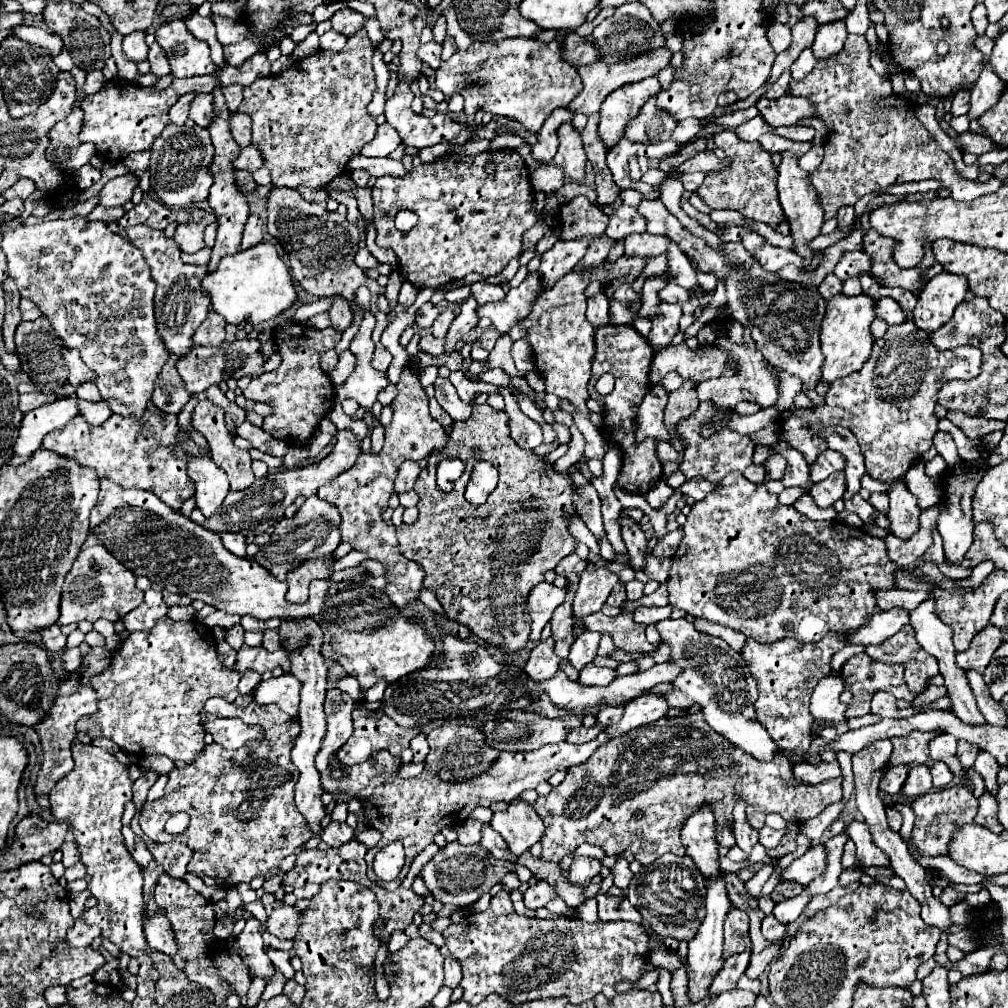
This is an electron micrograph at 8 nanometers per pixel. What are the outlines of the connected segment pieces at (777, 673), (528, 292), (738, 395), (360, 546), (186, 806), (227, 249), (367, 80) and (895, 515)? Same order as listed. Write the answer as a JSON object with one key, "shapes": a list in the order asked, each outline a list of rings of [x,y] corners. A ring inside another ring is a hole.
{"shapes":[[[[827,634],[817,644],[801,644],[797,640],[779,640],[773,644],[759,644],[755,640],[747,640],[743,648],[743,660],[749,666],[753,678],[757,680],[759,698],[755,702],[755,712],[759,722],[767,728],[771,738],[783,746],[783,750],[791,750],[791,754],[805,754],[811,744],[811,724],[813,716],[809,712],[811,692],[817,682],[831,674],[831,656],[845,646],[839,634]]],[[[529,272],[519,288],[511,288],[501,302],[491,302],[487,306],[479,306],[477,316],[487,316],[493,320],[493,326],[507,334],[515,324],[527,318],[531,312],[531,302],[539,298],[539,272]]],[[[745,330],[745,346],[737,346],[733,344],[727,336],[719,338],[715,346],[727,350],[731,356],[735,356],[735,364],[737,364],[737,372],[731,378],[717,378],[717,380],[705,380],[697,386],[697,396],[701,402],[715,402],[715,406],[719,408],[735,408],[739,402],[755,402],[761,408],[771,408],[777,404],[777,380],[771,374],[771,370],[767,368],[767,362],[763,358],[763,354],[755,348],[755,342],[751,340],[749,332]]],[[[409,362],[397,382],[397,398],[391,404],[393,408],[393,420],[385,428],[385,446],[379,454],[361,454],[353,468],[331,480],[329,484],[319,488],[319,498],[337,504],[341,514],[341,540],[351,544],[353,550],[369,554],[369,558],[379,560],[387,566],[387,578],[389,584],[385,588],[385,594],[397,604],[399,608],[407,608],[413,600],[419,598],[419,592],[423,588],[425,572],[417,562],[407,560],[399,552],[399,542],[395,536],[395,526],[391,522],[385,522],[381,518],[383,510],[389,506],[389,498],[395,492],[393,482],[399,466],[405,460],[425,460],[435,450],[443,450],[447,444],[449,434],[445,428],[431,418],[429,414],[429,400],[427,394],[419,382],[419,370],[413,362]]],[[[209,698],[205,702],[205,708],[213,708],[217,716],[233,716],[241,718],[243,722],[261,724],[265,732],[265,740],[261,742],[249,742],[239,750],[223,750],[219,744],[209,744],[201,752],[199,758],[195,758],[191,764],[187,764],[183,770],[173,768],[169,772],[169,782],[165,786],[165,794],[159,800],[147,802],[139,814],[141,830],[153,840],[153,842],[183,842],[193,850],[193,858],[187,866],[187,872],[193,872],[199,876],[207,886],[219,886],[229,888],[241,882],[251,882],[255,876],[265,876],[269,870],[277,868],[283,858],[289,854],[295,854],[297,848],[301,848],[313,834],[307,830],[307,822],[303,822],[303,816],[295,810],[293,800],[293,788],[299,778],[299,772],[295,770],[291,762],[291,746],[297,738],[297,720],[283,714],[275,704],[257,704],[255,700],[247,706],[233,706],[227,700],[221,698]],[[175,812],[187,812],[191,822],[189,828],[181,834],[167,834],[165,822],[169,820],[169,814]]],[[[217,86],[213,90],[213,100],[215,100],[215,112],[217,112],[217,118],[213,120],[213,124],[209,126],[209,132],[211,132],[211,140],[213,140],[213,146],[215,146],[215,158],[213,158],[213,164],[211,164],[211,172],[213,172],[213,180],[215,184],[211,186],[211,192],[209,192],[209,206],[213,208],[215,216],[217,216],[217,242],[213,246],[213,252],[211,252],[211,262],[209,262],[209,268],[217,268],[219,266],[219,260],[227,254],[235,254],[237,252],[237,246],[241,244],[241,236],[243,236],[243,226],[249,218],[249,204],[247,204],[247,196],[239,190],[237,186],[237,180],[235,180],[235,166],[233,166],[233,160],[237,158],[237,154],[241,152],[239,144],[233,140],[231,136],[231,126],[229,126],[229,118],[231,118],[231,112],[227,110],[225,106],[225,98],[221,94],[221,86]]],[[[359,30],[347,40],[341,52],[317,50],[315,54],[297,60],[285,72],[259,78],[253,86],[243,90],[243,102],[237,112],[247,112],[253,118],[253,144],[263,152],[273,186],[325,188],[333,178],[341,176],[345,164],[375,138],[377,122],[367,112],[367,106],[373,100],[373,92],[377,88],[371,56],[371,40],[367,38],[365,30]]],[[[897,482],[891,492],[891,508],[887,512],[887,518],[891,522],[889,532],[897,538],[911,538],[915,530],[919,528],[919,514],[921,510],[917,508],[917,498],[905,488],[903,482]]]]}

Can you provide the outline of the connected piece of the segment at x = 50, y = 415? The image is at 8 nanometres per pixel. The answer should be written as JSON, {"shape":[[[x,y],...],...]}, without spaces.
{"shape":[[[59,398],[53,404],[45,404],[25,414],[19,430],[19,438],[15,442],[17,456],[31,456],[41,448],[41,440],[55,428],[65,426],[79,414],[77,398]]]}

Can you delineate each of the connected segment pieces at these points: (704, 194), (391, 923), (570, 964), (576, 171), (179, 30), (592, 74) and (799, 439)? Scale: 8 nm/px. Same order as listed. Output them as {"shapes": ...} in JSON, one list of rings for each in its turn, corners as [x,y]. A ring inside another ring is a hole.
{"shapes":[[[[723,130],[723,132],[715,134],[715,138],[723,138],[721,148],[733,160],[733,164],[731,164],[731,168],[723,170],[723,172],[713,172],[713,174],[705,176],[705,182],[697,190],[701,200],[711,208],[737,210],[745,218],[755,220],[755,222],[765,222],[773,230],[787,236],[789,226],[787,226],[787,220],[785,220],[783,209],[777,198],[777,170],[771,162],[771,154],[761,150],[759,142],[739,140],[733,130]]],[[[403,888],[395,892],[387,892],[387,890],[373,890],[373,892],[379,900],[379,916],[383,918],[385,924],[385,928],[373,932],[373,936],[381,944],[387,944],[395,930],[403,932],[413,922],[415,912],[419,912],[425,900],[417,896],[413,890],[403,890]]],[[[499,892],[491,898],[491,906],[479,914],[467,914],[463,922],[451,924],[443,932],[445,944],[451,956],[463,968],[461,986],[465,990],[463,1000],[469,1004],[483,1002],[489,994],[499,994],[503,1000],[513,1004],[523,1004],[539,998],[559,998],[567,996],[571,1004],[583,1004],[595,998],[605,984],[619,984],[623,980],[639,982],[645,958],[649,952],[649,938],[641,924],[635,922],[595,922],[589,924],[581,918],[525,918],[513,910],[511,898],[507,892]]],[[[565,122],[557,130],[559,136],[559,150],[555,154],[555,164],[563,170],[563,174],[569,180],[583,180],[585,178],[585,164],[587,156],[583,150],[581,134],[571,126],[571,122]]],[[[183,20],[165,22],[155,32],[155,40],[165,50],[171,64],[171,74],[175,78],[203,76],[215,72],[215,64],[209,58],[207,42],[193,38]]],[[[659,48],[659,50],[651,50],[651,54],[639,54],[635,58],[623,58],[623,62],[613,62],[613,64],[605,64],[605,62],[597,62],[597,64],[585,64],[585,66],[579,66],[577,72],[583,80],[583,90],[581,94],[569,104],[569,110],[571,112],[581,112],[581,114],[595,114],[599,112],[599,106],[601,102],[617,88],[625,86],[625,84],[631,84],[631,82],[641,82],[643,78],[649,78],[649,76],[655,76],[657,70],[665,68],[671,60],[671,52],[667,48]]],[[[907,320],[905,324],[889,326],[885,336],[875,340],[873,352],[871,352],[869,360],[863,364],[863,368],[851,376],[835,380],[829,386],[829,392],[825,394],[825,402],[821,406],[815,406],[811,410],[793,406],[789,410],[789,416],[781,420],[779,434],[783,436],[783,440],[789,446],[793,446],[795,450],[799,450],[803,454],[807,464],[813,464],[815,458],[823,450],[827,450],[827,442],[823,442],[823,438],[819,436],[819,430],[823,430],[825,426],[831,426],[831,424],[847,426],[855,434],[859,446],[861,446],[861,452],[867,458],[865,466],[869,476],[875,480],[881,480],[881,482],[891,482],[891,480],[903,476],[909,470],[909,466],[915,460],[919,460],[923,452],[927,452],[931,448],[931,444],[933,444],[931,440],[933,440],[937,424],[939,424],[933,410],[935,410],[937,392],[941,390],[941,386],[949,380],[971,380],[979,372],[981,372],[981,352],[975,346],[937,350],[931,344],[929,334],[919,330],[911,320]]]]}

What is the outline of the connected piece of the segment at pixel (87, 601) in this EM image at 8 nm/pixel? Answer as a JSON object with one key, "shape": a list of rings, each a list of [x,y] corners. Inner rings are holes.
{"shape":[[[97,544],[91,548],[83,548],[71,572],[67,574],[61,598],[61,618],[57,624],[77,624],[81,620],[95,622],[99,618],[117,622],[141,602],[143,592],[135,586],[135,574],[131,574],[131,570],[127,570],[105,546]]]}

